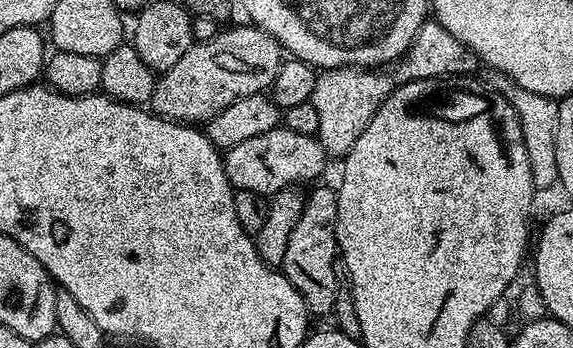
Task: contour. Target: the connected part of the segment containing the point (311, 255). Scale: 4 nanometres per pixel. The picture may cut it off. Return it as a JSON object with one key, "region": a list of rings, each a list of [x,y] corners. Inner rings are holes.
{"region":[[[333,187],[314,188],[308,192],[300,222],[296,222],[296,227],[292,229],[292,235],[288,238],[288,250],[284,250],[284,262],[280,266],[292,286],[296,286],[296,290],[304,298],[306,309],[315,317],[329,317],[333,313],[340,287],[340,272],[336,267],[340,256],[336,238],[337,217],[338,194]]]}

